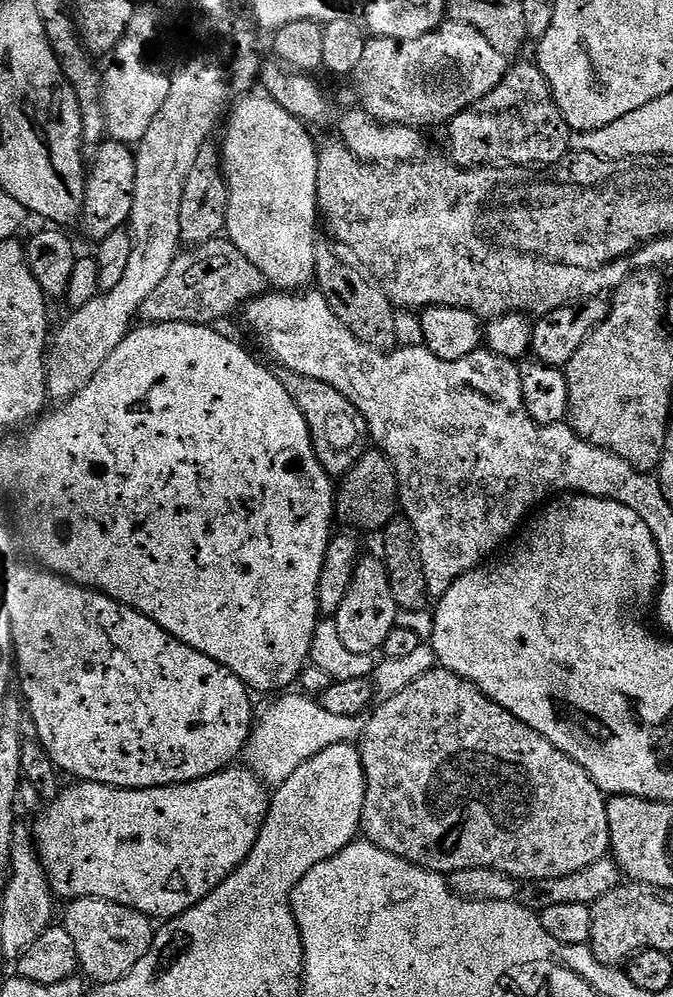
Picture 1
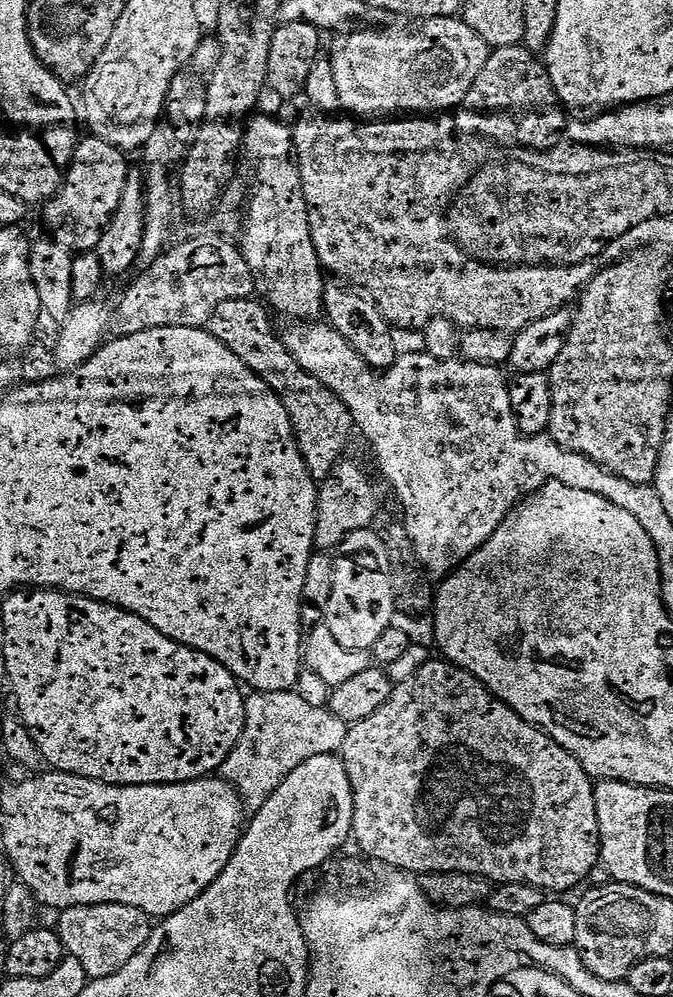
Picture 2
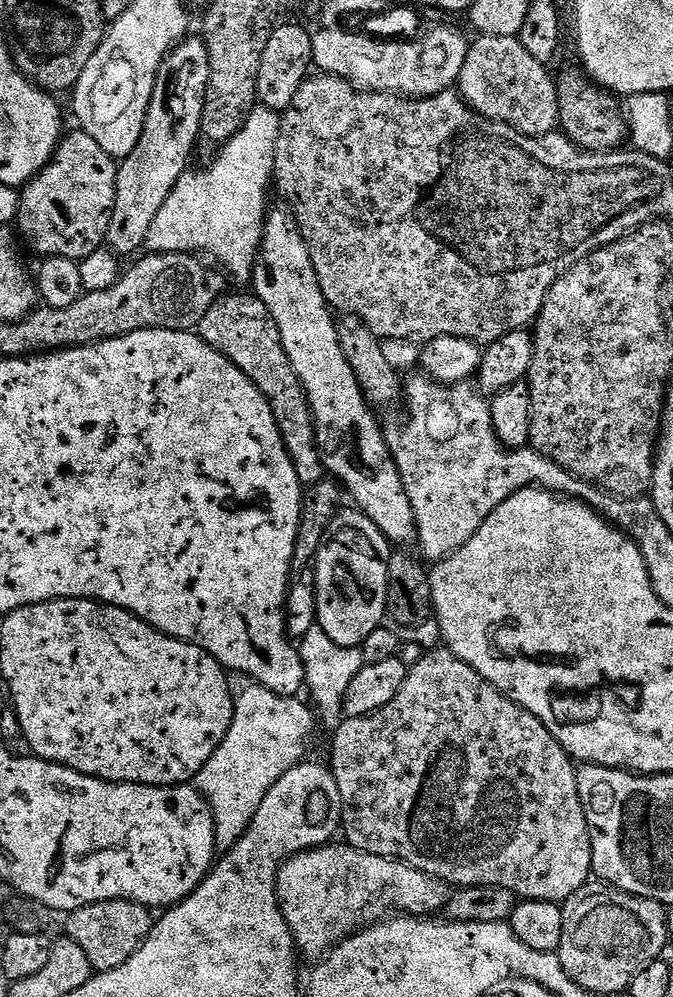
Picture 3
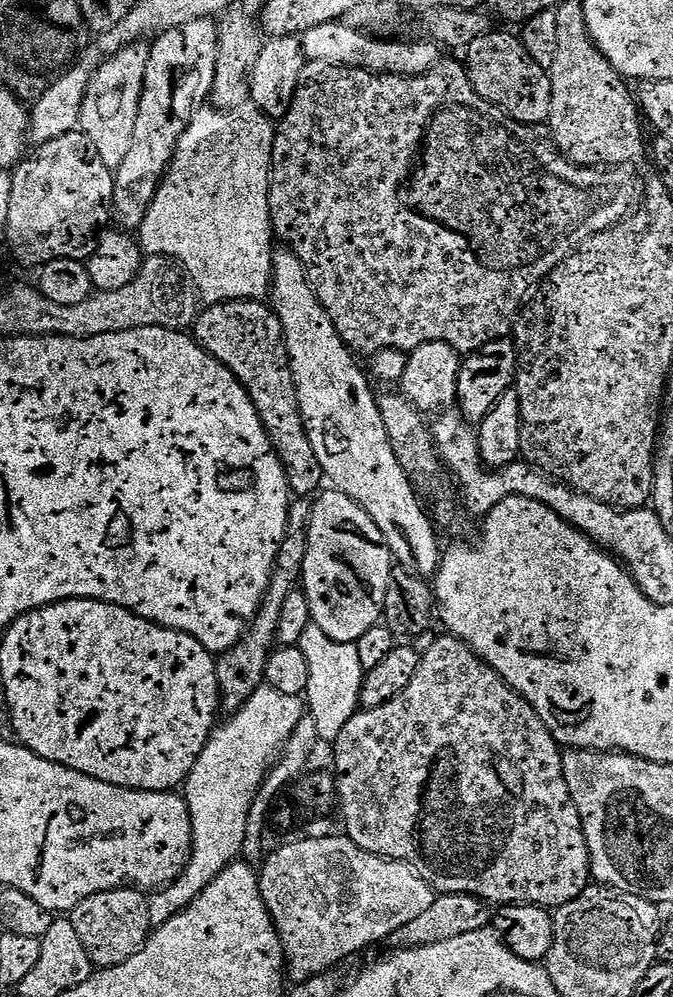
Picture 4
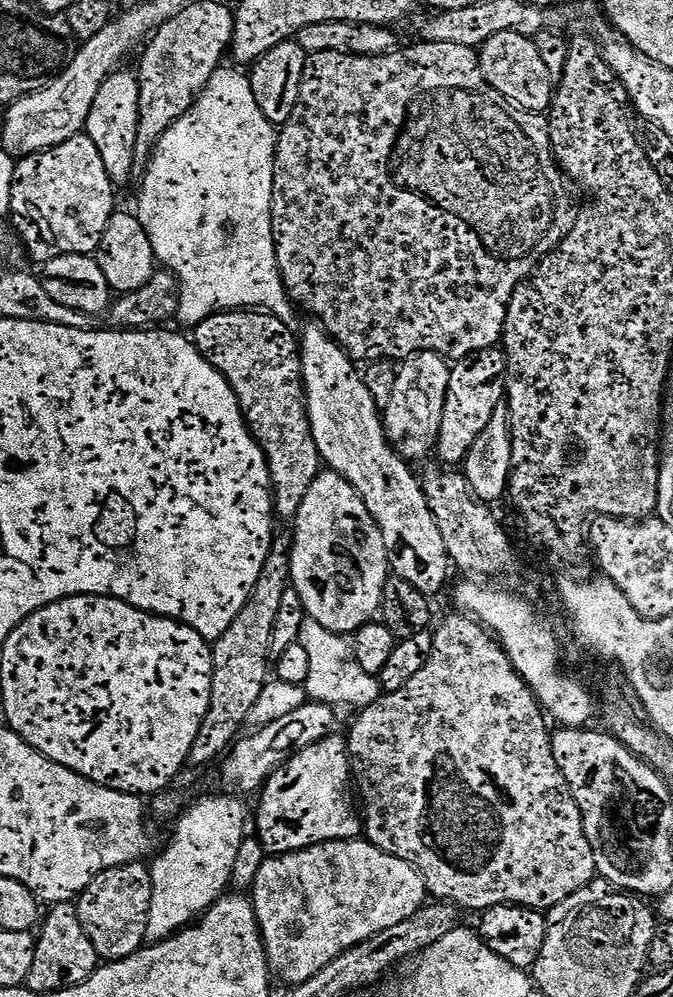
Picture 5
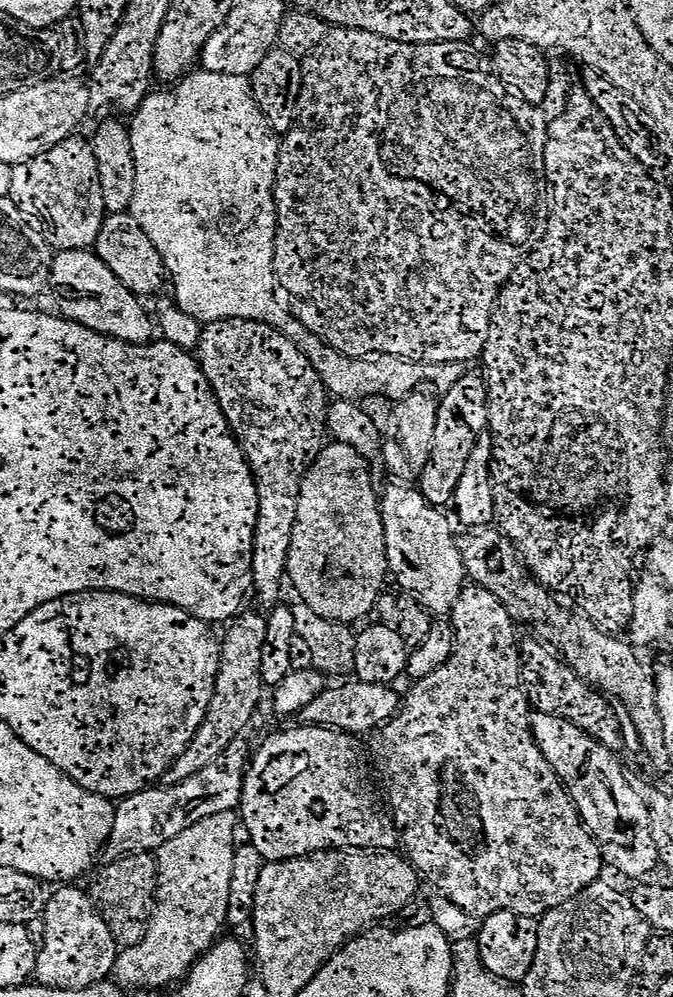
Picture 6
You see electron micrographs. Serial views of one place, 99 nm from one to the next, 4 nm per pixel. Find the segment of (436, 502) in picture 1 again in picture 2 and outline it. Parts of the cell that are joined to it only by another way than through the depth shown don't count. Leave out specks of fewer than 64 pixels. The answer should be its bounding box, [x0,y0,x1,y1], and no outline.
[282,322,536,578]

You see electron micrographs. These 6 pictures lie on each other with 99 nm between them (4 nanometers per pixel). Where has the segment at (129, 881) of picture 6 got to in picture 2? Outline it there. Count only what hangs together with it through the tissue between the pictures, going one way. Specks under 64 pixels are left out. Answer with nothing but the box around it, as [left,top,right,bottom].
[56,904,152,981]

